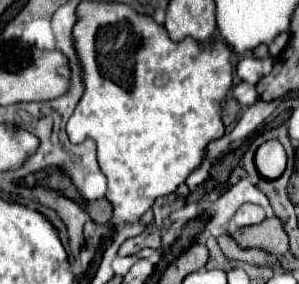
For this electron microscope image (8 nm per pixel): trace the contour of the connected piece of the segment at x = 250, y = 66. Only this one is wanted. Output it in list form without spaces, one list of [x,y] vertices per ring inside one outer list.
[[[247,56],[237,64],[237,76],[243,82],[257,84],[259,78],[263,78],[265,74],[271,72],[271,66],[273,66],[271,60],[255,60],[253,56]]]

